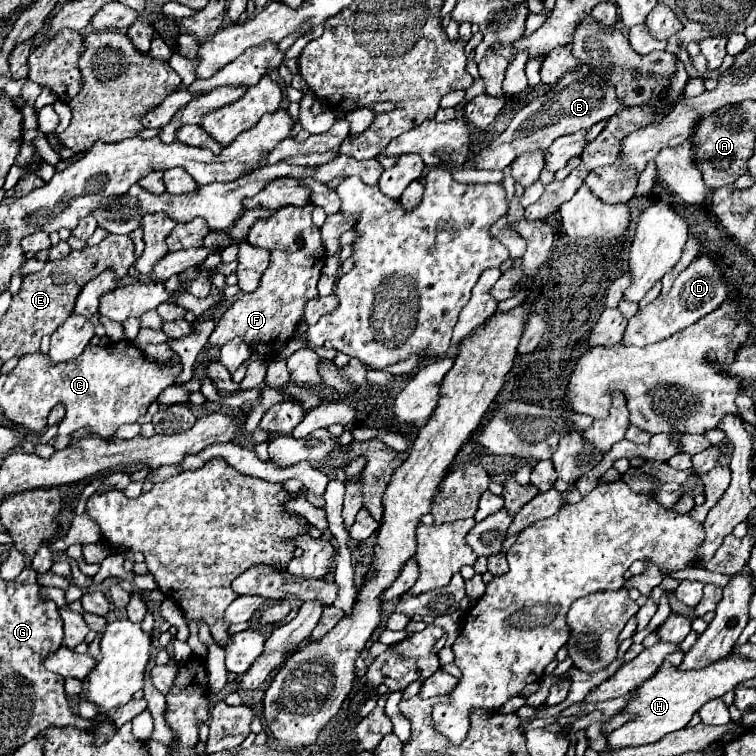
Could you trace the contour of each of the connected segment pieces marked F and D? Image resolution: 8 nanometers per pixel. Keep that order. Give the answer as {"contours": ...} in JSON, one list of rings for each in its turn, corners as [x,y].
{"contours":[[[[281,206],[271,220],[255,222],[255,228],[249,232],[249,244],[271,250],[271,264],[261,276],[259,288],[243,294],[219,318],[217,328],[207,340],[211,346],[219,348],[219,344],[225,344],[227,340],[241,338],[255,354],[271,360],[271,356],[277,358],[287,340],[293,338],[299,320],[303,318],[305,302],[317,298],[317,282],[321,278],[321,268],[325,266],[325,248],[321,244],[319,228],[311,222],[311,210],[313,206]]],[[[701,256],[701,258],[693,260],[687,266],[687,270],[681,272],[681,276],[673,282],[673,290],[665,298],[657,298],[645,310],[637,312],[629,320],[621,344],[627,344],[627,346],[649,346],[653,342],[661,342],[667,336],[687,328],[689,324],[695,324],[699,318],[703,318],[705,314],[713,312],[715,308],[719,308],[721,302],[725,300],[725,296],[727,296],[725,280],[721,278],[721,274],[713,266],[713,262],[707,256]]]]}

